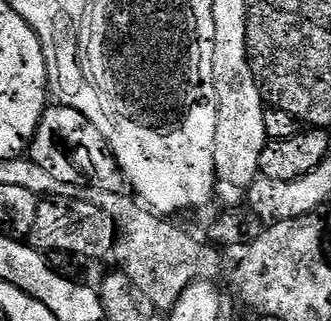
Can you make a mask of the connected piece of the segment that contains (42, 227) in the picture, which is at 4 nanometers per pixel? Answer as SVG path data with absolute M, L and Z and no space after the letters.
M43 196L39 199L36 220L28 243L43 254L67 252L70 256L83 256L86 260L102 260L114 250L116 229L112 218L85 198L73 196Z

